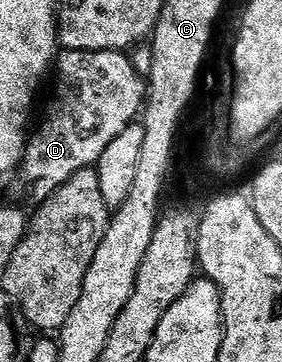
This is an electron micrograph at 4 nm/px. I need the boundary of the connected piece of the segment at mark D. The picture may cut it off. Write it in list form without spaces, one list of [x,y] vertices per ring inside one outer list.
[[[63,49],[53,66],[55,98],[47,105],[43,126],[30,134],[23,162],[17,170],[19,193],[27,201],[42,203],[50,199],[65,183],[69,183],[82,169],[98,166],[105,147],[125,131],[145,108],[145,78],[137,75],[130,56],[123,51],[73,51]]]

